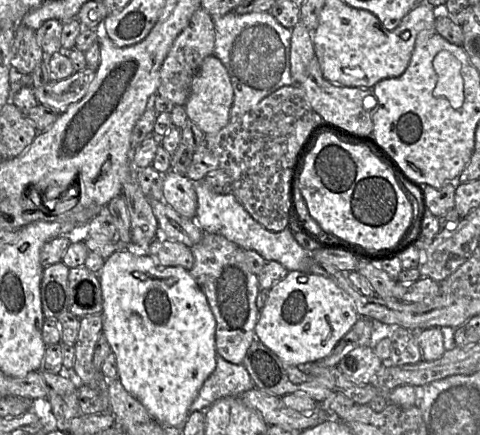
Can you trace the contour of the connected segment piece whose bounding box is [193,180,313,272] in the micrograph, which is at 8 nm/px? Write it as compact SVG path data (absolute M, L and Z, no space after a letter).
M203 180L193 182L197 195L195 221L203 232L221 235L242 249L254 250L266 261L277 261L288 271L309 272L313 261L309 253L311 251L298 244L288 227L280 232L272 232L252 218L232 192L217 194L212 192Z

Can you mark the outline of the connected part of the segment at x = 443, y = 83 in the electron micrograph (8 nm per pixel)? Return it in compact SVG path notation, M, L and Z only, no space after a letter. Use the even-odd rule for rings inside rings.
M439 51L433 60L437 83L433 90L435 97L445 97L451 107L458 109L464 102L464 81L457 58L449 51Z

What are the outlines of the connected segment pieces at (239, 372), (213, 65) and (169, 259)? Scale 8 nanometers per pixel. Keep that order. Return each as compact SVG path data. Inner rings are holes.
M218 353L216 367L203 383L190 411L205 411L216 400L225 396L239 396L255 385L243 364L226 361Z
M214 55L206 57L193 78L190 95L184 105L188 118L205 134L213 134L224 128L230 121L230 110L234 92L230 77L224 65Z
M158 236L151 241L147 248L149 255L157 264L165 267L180 266L187 271L194 265L194 256L186 245Z

